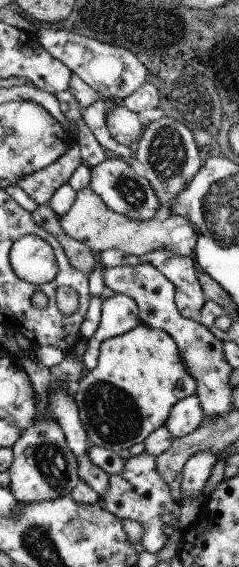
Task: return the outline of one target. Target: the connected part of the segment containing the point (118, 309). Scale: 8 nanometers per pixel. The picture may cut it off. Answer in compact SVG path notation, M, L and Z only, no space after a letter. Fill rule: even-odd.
M107 293L102 298L101 319L92 337L87 339L83 355L85 371L96 367L103 341L124 335L142 323L136 301L122 293Z

